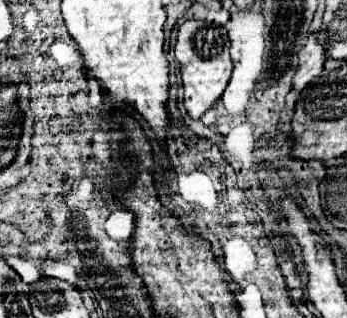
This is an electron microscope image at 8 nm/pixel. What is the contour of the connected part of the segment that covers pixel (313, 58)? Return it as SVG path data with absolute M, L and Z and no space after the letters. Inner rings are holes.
M309 34L307 44L299 50L299 66L293 76L293 90L303 90L311 80L323 72L325 50L317 42L317 34Z

